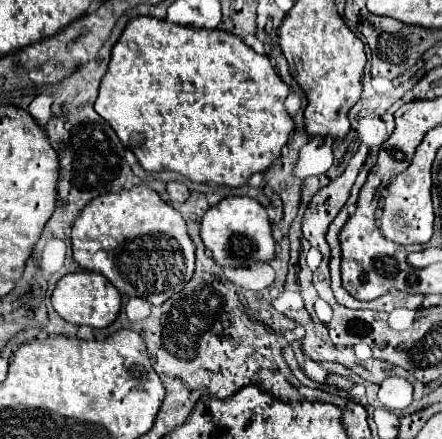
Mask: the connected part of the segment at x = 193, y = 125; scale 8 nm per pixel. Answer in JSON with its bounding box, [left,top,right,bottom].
[95,16,293,188]

